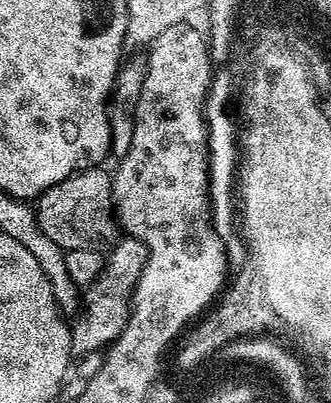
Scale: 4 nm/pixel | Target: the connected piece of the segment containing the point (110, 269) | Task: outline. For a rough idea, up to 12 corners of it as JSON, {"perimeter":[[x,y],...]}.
{"perimeter":[[121,237],[83,291],[76,356],[109,347],[130,321],[147,246]]}

